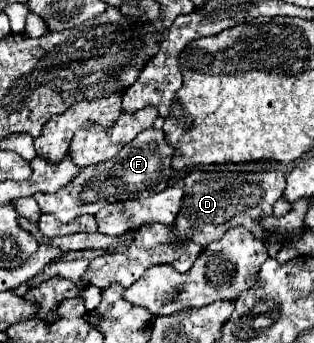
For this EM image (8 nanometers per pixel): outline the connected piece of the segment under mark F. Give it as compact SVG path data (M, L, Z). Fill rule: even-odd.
M145 130L131 144L123 146L123 150L109 162L85 166L73 182L63 186L63 190L57 190L55 194L35 194L33 198L45 214L53 214L61 222L71 222L81 214L97 214L103 206L125 202L127 198L143 200L169 184L173 152L175 150L167 142L163 130Z

